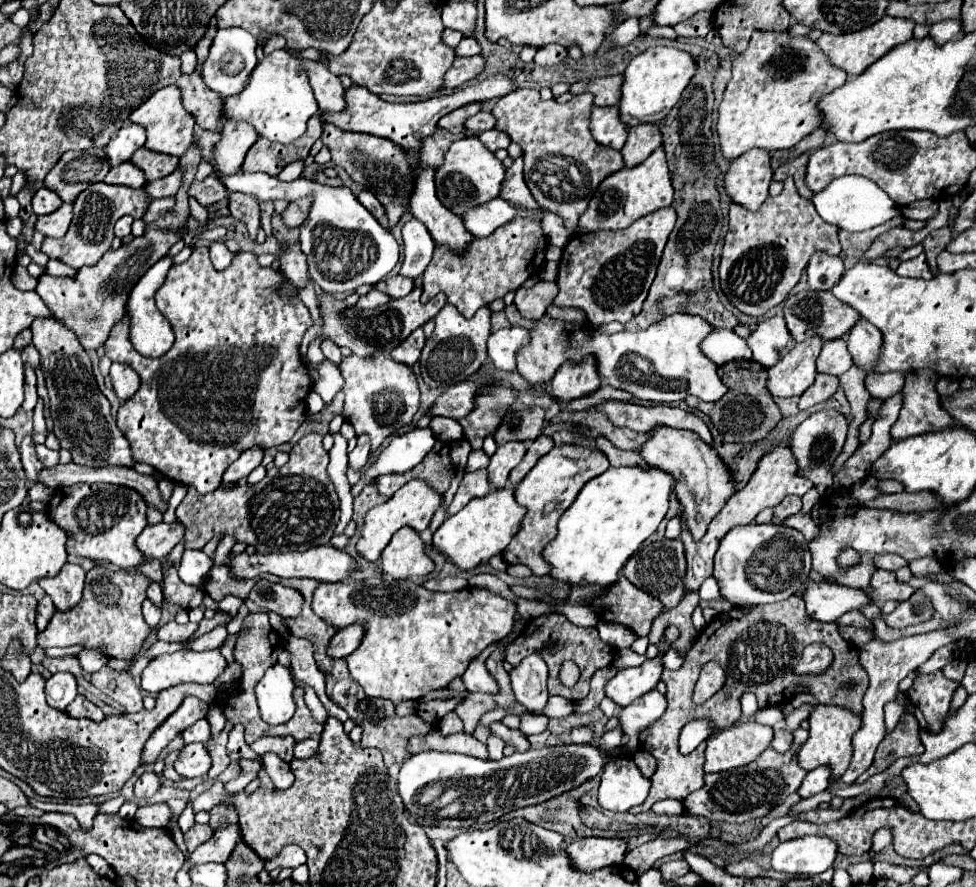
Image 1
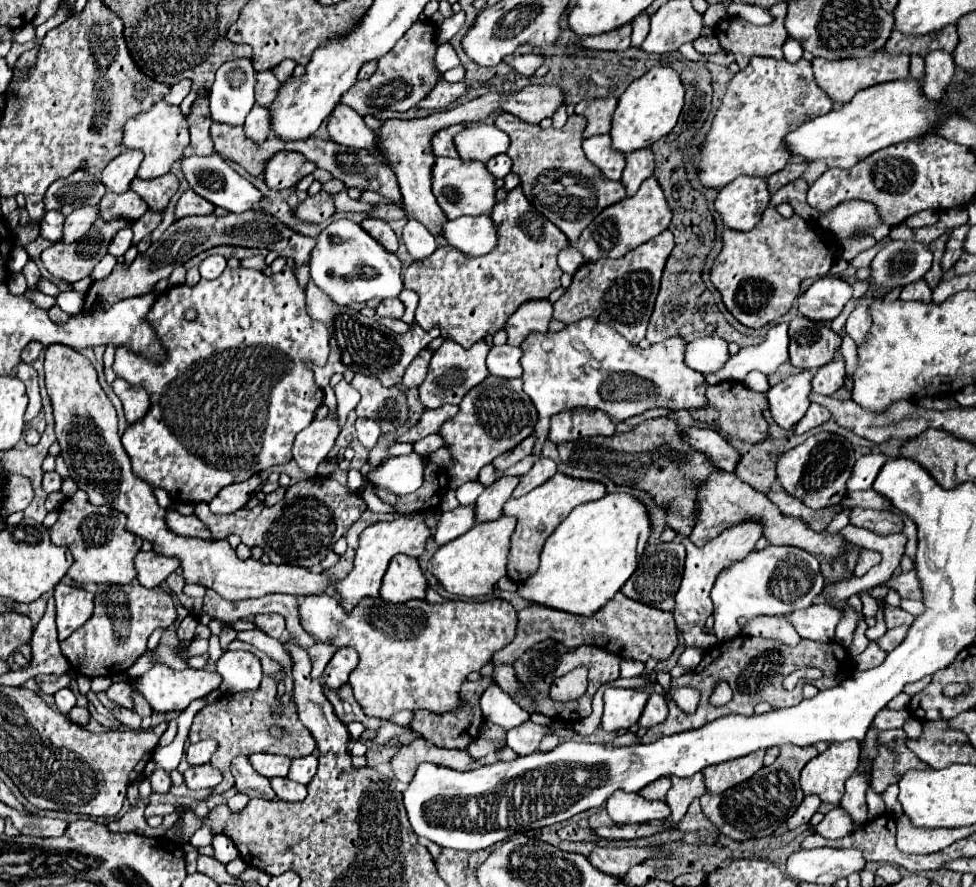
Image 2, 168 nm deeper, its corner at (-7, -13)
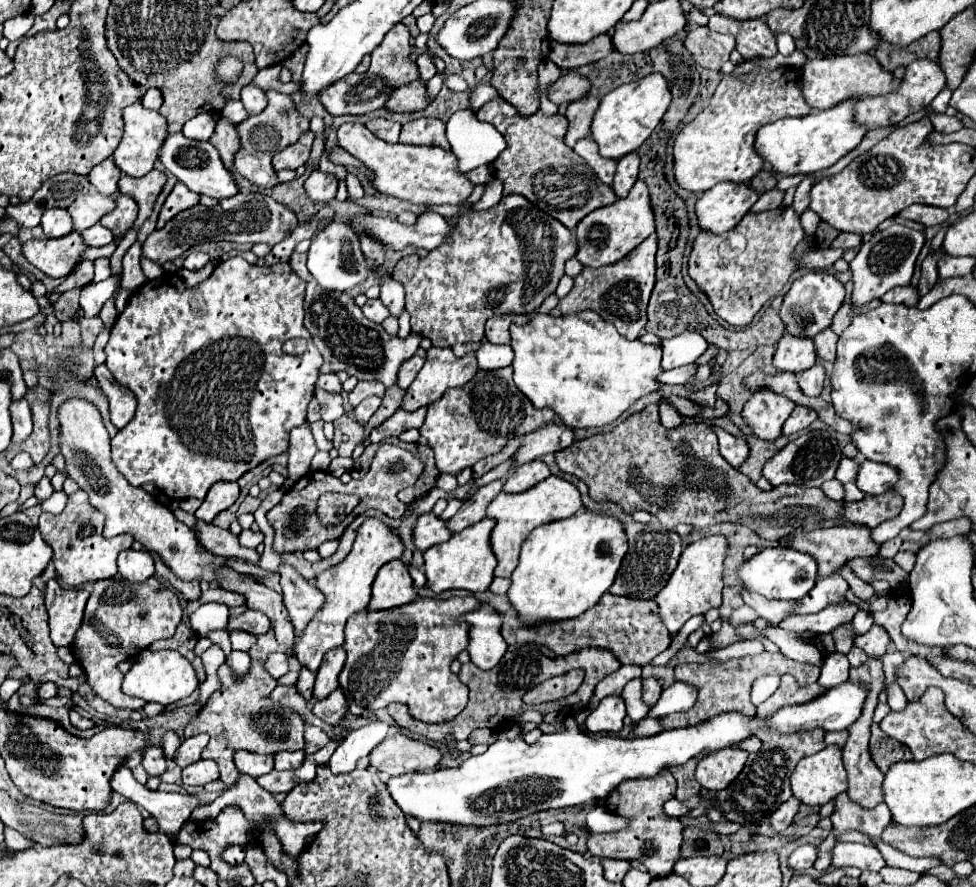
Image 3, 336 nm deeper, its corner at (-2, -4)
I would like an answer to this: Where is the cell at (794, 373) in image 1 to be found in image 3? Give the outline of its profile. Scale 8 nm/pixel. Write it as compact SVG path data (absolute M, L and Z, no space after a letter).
M770 390L756 392L742 408L744 422L752 428L752 434L760 440L776 440L782 434L782 426L794 410L794 402Z

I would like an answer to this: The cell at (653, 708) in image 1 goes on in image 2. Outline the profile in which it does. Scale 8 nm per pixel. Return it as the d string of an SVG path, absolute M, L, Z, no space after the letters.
M653 693L649 697L649 703L645 705L645 711L639 719L639 727L645 727L645 729L651 729L659 723L663 723L667 717L667 703L665 703L665 697L659 695L659 693Z

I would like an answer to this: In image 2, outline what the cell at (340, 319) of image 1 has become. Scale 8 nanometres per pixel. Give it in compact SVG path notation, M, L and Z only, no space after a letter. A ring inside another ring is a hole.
M309 281L305 293L307 293L307 311L309 311L309 315L317 321L323 321L323 325L331 333L331 341L329 341L331 353L329 353L327 365L315 369L315 383L321 389L329 385L329 379L335 373L345 373L349 367L355 373L363 373L363 375L379 379L385 387L397 385L401 381L407 365L411 363L411 359L415 359L421 349L425 349L435 337L441 335L441 331L437 327L425 331L417 323L413 323L407 333L393 333L391 329L379 325L377 319L369 319L369 317L361 315L355 309L341 307L341 305L333 303L319 287L315 287L313 281ZM343 355L351 357L351 365L343 363Z

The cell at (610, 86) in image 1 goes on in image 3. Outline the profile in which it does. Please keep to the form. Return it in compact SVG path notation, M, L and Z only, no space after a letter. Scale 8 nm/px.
M588 96L584 98L584 102L574 102L568 106L566 110L566 118L568 118L568 132L564 136L564 144L574 148L574 144L582 138L588 138L590 136L590 124L592 124L592 116L596 112L596 106L598 106L598 98L596 96Z

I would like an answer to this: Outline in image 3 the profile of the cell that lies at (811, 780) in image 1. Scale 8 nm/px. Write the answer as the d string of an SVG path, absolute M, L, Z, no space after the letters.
M796 798L786 800L784 804L780 804L780 806L768 816L768 824L770 824L776 832L784 832L784 830L792 824L792 818L794 818L794 814L798 812L798 806L800 806L800 802L796 802Z

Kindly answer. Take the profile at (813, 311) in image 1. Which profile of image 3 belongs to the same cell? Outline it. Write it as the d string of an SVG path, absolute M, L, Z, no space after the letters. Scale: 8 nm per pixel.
M784 334L774 354L774 368L780 372L800 374L816 364L816 350L810 338L792 338Z

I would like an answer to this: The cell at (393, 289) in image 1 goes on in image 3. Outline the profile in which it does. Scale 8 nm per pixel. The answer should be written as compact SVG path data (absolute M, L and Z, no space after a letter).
M368 300L368 302L362 306L362 314L364 314L368 320L376 322L376 324L382 324L382 322L390 316L388 310L384 310L384 304L382 304L380 300Z

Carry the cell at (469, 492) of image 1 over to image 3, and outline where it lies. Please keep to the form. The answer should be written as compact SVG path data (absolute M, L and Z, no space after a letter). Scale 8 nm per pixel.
M432 512L418 516L414 528L414 544L418 550L426 552L428 548L450 540L450 536L452 532L446 528L446 522L440 522L440 518L436 518Z

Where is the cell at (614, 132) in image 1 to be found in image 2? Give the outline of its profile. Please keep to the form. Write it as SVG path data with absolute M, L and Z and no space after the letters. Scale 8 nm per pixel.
M593 135L583 141L583 151L591 163L595 163L605 177L609 179L621 179L621 173L625 169L625 153L615 151L611 147L611 137L605 135Z

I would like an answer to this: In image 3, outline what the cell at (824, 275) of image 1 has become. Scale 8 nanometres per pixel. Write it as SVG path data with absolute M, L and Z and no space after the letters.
M808 272L802 278L794 280L790 290L784 296L780 318L786 326L786 332L798 338L814 338L818 332L832 326L832 318L844 302L844 284L828 272Z

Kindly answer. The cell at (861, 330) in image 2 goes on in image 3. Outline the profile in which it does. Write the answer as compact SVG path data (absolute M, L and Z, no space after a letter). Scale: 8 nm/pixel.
M894 224L882 232L876 232L868 242L864 242L856 254L856 258L850 262L852 280L854 280L854 292L852 292L852 304L864 306L870 300L880 298L888 290L896 286L908 286L910 278L914 274L914 264L924 246L924 234L900 224Z

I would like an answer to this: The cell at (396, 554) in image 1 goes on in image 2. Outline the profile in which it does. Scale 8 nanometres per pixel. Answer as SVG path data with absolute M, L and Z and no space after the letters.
M401 553L391 559L379 595L389 603L405 603L409 599L425 599L427 587L417 559Z

